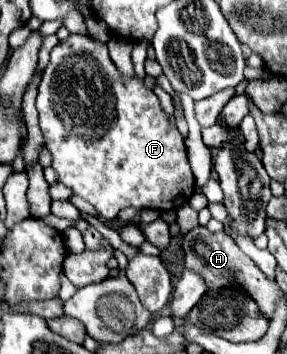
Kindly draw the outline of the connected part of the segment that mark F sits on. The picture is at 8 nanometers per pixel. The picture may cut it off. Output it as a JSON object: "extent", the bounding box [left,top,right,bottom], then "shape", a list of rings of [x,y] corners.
{"extent":[36,35,194,219],"shape":[[[68,35],[68,39],[60,41],[52,49],[50,63],[44,69],[36,109],[44,145],[52,153],[52,169],[58,173],[58,181],[72,189],[74,195],[86,199],[104,219],[114,219],[126,207],[178,209],[194,195],[194,175],[186,159],[182,135],[166,119],[152,89],[140,77],[124,77],[116,69],[106,43],[90,35]]]}

